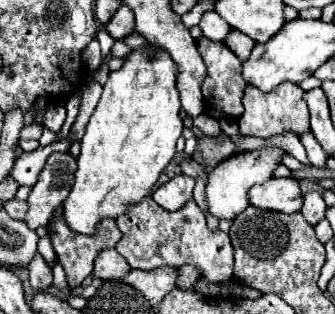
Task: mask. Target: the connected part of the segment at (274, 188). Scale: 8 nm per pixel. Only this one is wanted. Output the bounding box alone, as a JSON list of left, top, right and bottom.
[248,178,302,212]

